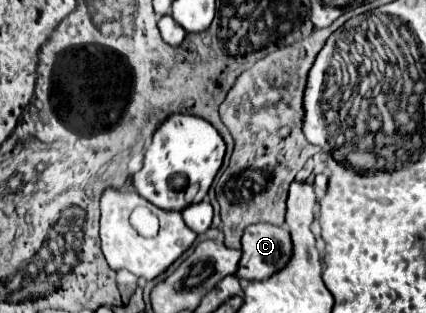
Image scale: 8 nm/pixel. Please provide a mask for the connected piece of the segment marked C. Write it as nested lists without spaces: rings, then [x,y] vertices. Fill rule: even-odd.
[[[267,223],[249,225],[243,233],[241,245],[243,255],[235,275],[237,279],[247,281],[263,281],[271,277],[281,271],[293,255],[289,231]]]

